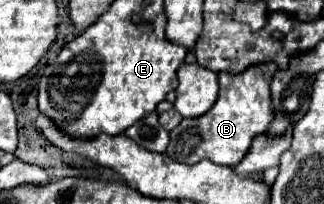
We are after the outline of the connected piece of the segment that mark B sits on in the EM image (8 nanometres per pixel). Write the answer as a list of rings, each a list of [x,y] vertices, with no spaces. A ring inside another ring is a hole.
[[[258,64],[258,66],[250,66],[248,70],[244,70],[242,74],[228,74],[228,72],[220,72],[218,80],[220,80],[220,92],[218,92],[218,100],[216,104],[200,118],[186,118],[182,120],[180,126],[176,126],[176,130],[170,132],[170,144],[166,148],[166,154],[176,160],[176,162],[184,162],[184,164],[196,164],[198,160],[212,160],[214,164],[224,164],[224,166],[236,166],[238,162],[242,162],[244,154],[248,154],[248,146],[252,144],[252,138],[256,138],[256,134],[264,134],[272,122],[272,100],[270,100],[270,82],[272,82],[272,74],[276,72],[276,64]],[[266,72],[268,80],[258,80],[258,74]]]

